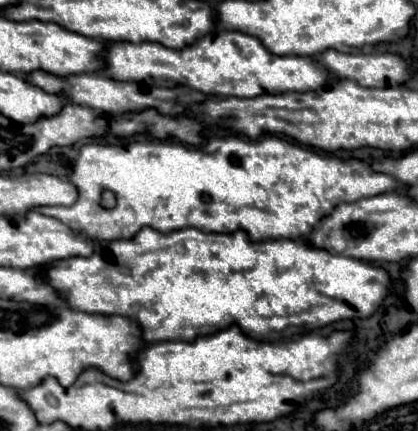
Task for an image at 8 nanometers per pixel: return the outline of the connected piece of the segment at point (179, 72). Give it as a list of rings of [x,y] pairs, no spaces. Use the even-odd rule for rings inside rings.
[[[219,27],[185,45],[183,49],[169,49],[159,43],[109,43],[105,47],[103,73],[111,79],[157,83],[157,87],[169,89],[187,85],[193,91],[215,97],[257,97],[263,93],[285,91],[303,93],[319,89],[327,81],[327,73],[319,69],[311,57],[279,57],[269,53],[259,39],[239,31],[225,31]]]

